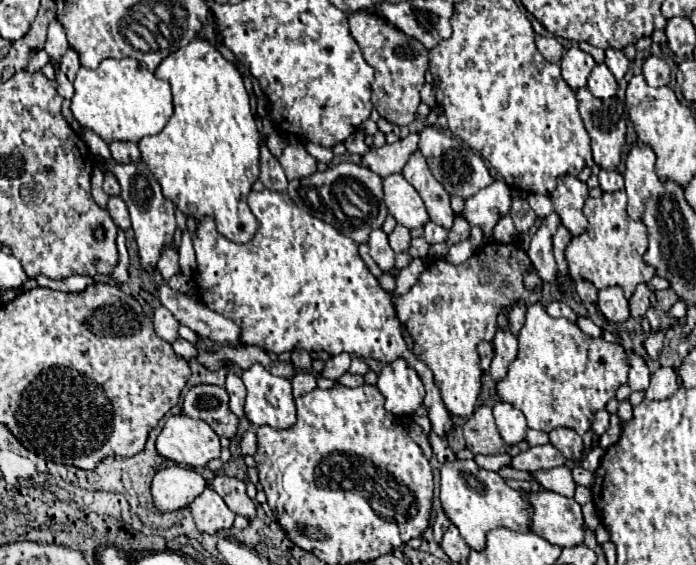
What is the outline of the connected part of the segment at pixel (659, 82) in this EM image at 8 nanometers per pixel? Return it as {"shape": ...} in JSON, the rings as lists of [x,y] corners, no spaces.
{"shape":[[[650,56],[644,66],[642,66],[642,74],[646,78],[646,82],[650,86],[666,86],[670,82],[670,68],[662,58]]]}

